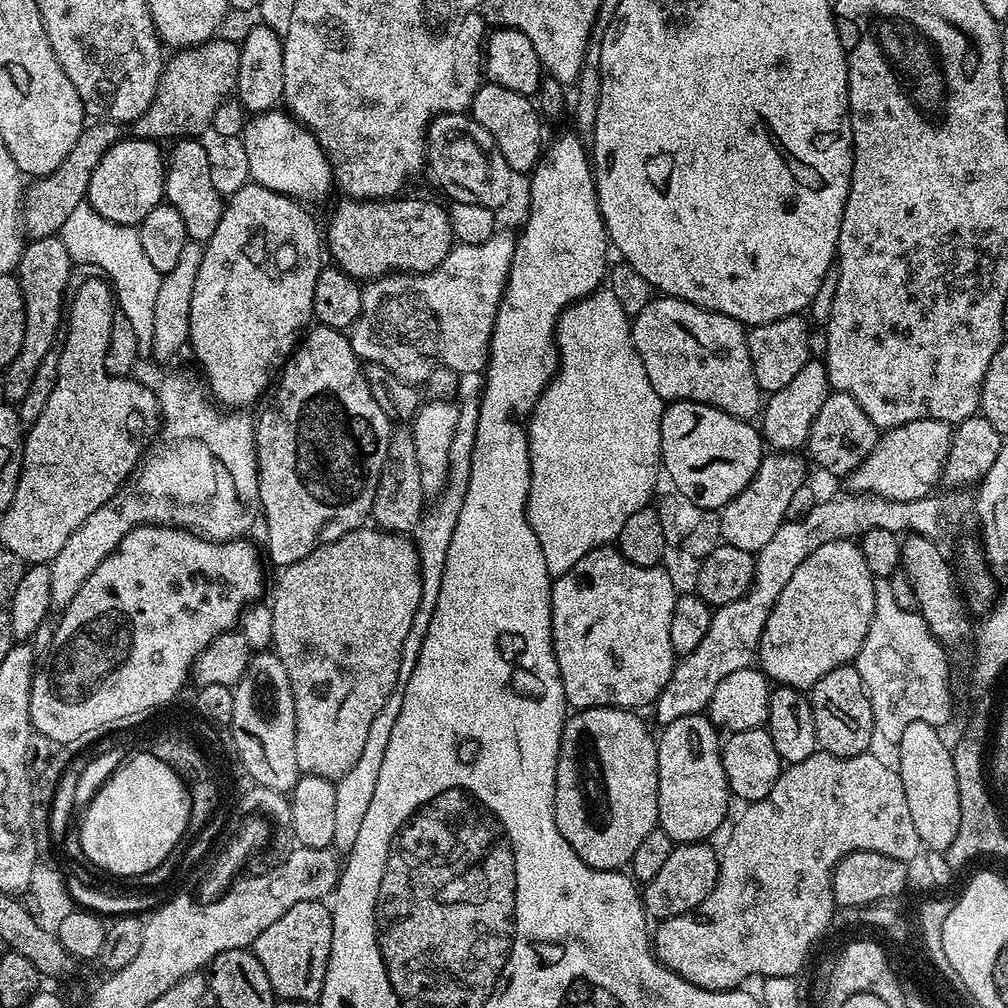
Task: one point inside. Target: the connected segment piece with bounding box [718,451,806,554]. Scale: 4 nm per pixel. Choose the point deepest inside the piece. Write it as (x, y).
(748, 521)

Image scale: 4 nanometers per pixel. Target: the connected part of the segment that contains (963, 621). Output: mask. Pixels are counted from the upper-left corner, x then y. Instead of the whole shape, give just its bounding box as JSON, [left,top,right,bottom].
[900,534,974,650]

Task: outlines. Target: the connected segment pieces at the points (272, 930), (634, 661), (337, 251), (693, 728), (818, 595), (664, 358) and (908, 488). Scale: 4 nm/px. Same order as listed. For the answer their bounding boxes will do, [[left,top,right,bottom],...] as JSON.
[[251,900,331,1005],[552,546,677,710],[326,198,454,282],[656,715,730,844],[758,539,876,690],[632,295,762,422],[846,418,953,502]]

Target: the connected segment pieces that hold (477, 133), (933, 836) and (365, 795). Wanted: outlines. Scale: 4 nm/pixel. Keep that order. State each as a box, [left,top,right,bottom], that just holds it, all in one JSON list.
[[426,112,514,210],[898,722,960,853],[332,686,403,854]]

